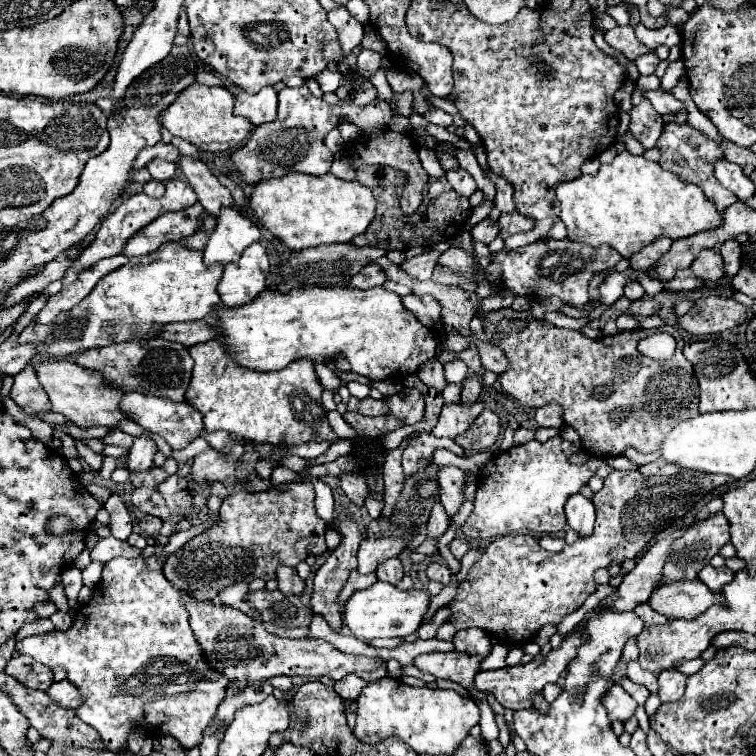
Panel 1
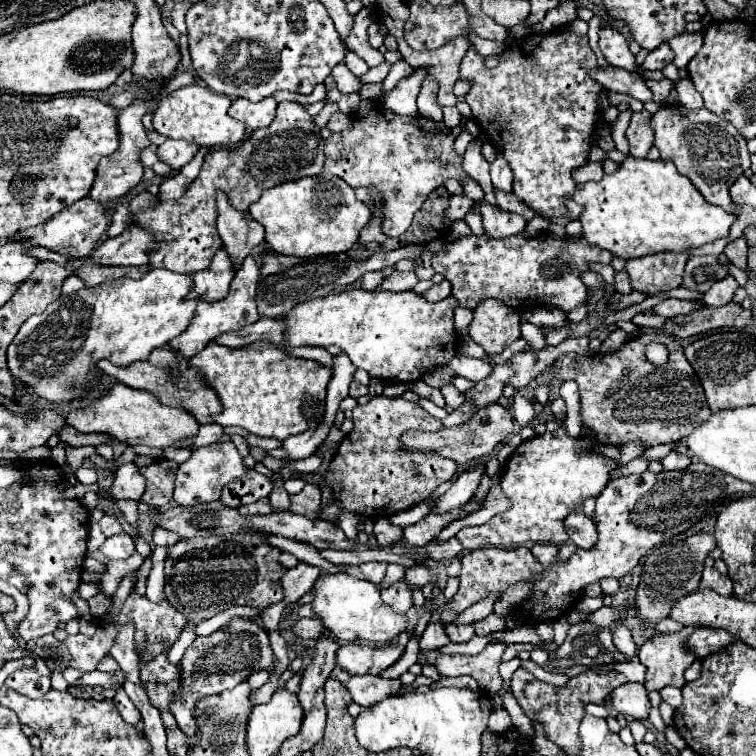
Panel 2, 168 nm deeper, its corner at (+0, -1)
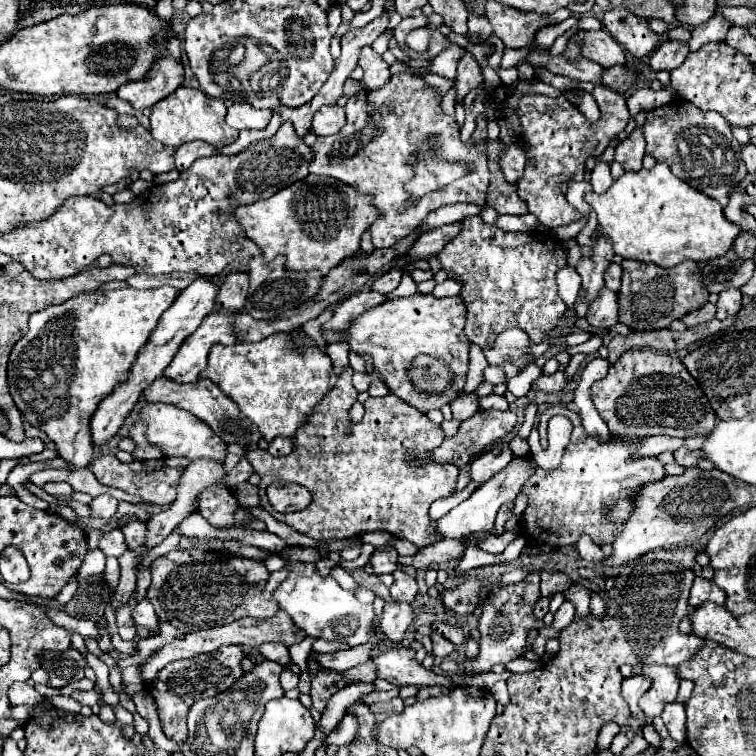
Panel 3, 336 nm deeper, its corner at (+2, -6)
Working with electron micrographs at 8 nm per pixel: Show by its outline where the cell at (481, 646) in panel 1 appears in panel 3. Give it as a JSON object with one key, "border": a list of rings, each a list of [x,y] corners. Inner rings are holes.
{"border":[[[433,624],[433,632],[445,636],[449,642],[455,646],[461,646],[465,642],[465,632],[461,626],[451,626],[451,624]]]}

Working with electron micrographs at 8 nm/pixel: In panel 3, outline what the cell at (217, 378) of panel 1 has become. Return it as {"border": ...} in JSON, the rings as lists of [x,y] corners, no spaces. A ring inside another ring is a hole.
{"border":[[[275,334],[261,342],[237,342],[233,346],[211,346],[207,368],[201,376],[211,378],[239,406],[239,410],[259,426],[261,436],[271,442],[277,436],[291,438],[299,426],[307,424],[313,408],[335,384],[331,358],[319,348],[295,354],[287,346],[287,334]]]}

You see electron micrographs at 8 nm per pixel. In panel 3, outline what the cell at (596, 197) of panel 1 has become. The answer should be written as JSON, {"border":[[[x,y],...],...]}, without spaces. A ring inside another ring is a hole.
{"border":[[[655,164],[655,168],[651,170],[637,170],[637,172],[625,172],[619,180],[613,182],[613,186],[603,192],[587,192],[585,202],[589,202],[593,206],[593,210],[597,212],[597,222],[599,222],[599,236],[607,238],[609,242],[613,242],[613,252],[619,254],[621,258],[629,258],[629,260],[643,260],[643,262],[653,262],[657,266],[677,266],[685,260],[693,260],[693,262],[707,262],[713,258],[723,256],[731,246],[733,240],[739,236],[739,226],[727,222],[727,218],[723,216],[723,208],[707,198],[705,194],[699,194],[695,188],[691,188],[689,184],[685,184],[683,180],[679,180],[667,164]]]}

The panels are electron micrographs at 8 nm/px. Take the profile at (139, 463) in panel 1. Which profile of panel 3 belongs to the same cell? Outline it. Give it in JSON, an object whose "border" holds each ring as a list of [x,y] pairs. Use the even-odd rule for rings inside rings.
{"border":[[[101,494],[101,496],[93,498],[93,502],[89,506],[97,518],[111,518],[117,512],[117,504],[119,504],[117,498]]]}

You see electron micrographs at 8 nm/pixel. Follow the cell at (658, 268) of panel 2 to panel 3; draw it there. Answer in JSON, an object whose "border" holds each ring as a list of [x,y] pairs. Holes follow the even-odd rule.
{"border":[[[623,260],[623,282],[619,290],[619,322],[631,330],[659,330],[667,328],[671,320],[701,308],[707,302],[709,292],[701,284],[697,262],[681,262],[673,268],[659,268],[657,264],[645,264],[637,260]]]}

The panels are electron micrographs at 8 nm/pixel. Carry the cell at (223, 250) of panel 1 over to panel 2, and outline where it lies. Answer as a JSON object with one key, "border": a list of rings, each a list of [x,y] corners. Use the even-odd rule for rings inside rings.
{"border":[[[219,249],[207,271],[191,273],[193,277],[193,293],[189,297],[197,297],[199,301],[219,301],[229,293],[229,285],[233,279],[233,263],[227,257],[225,249]]]}

